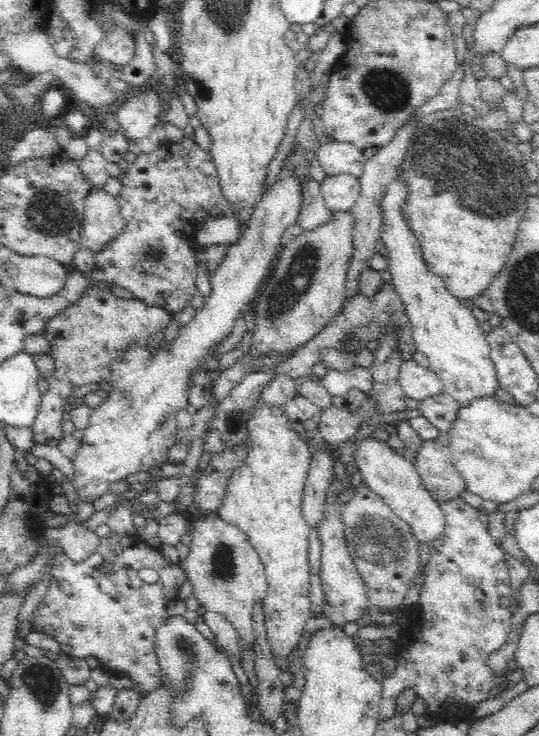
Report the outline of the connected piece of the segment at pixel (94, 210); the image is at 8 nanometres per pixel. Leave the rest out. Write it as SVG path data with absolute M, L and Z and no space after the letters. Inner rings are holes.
M98 188L85 198L85 211L81 224L81 247L93 255L106 251L108 244L124 230L118 205L112 196Z

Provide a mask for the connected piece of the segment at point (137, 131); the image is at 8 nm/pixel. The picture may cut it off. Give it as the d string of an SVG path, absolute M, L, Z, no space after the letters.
M145 90L116 110L119 130L127 142L137 144L162 122L162 105L163 98L156 91Z

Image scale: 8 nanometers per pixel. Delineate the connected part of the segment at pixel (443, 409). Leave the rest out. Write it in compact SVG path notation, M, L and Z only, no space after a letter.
M442 391L440 394L419 401L418 408L422 416L434 424L441 434L446 434L458 416L461 407L452 395Z

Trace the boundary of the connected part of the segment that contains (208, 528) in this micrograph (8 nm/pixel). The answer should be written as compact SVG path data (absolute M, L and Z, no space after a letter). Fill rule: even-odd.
M218 514L205 515L198 521L189 520L188 530L188 533L191 535L191 542L189 544L189 553L184 560L188 573L186 589L193 592L196 598L198 598L198 602L206 610L226 615L238 632L241 646L244 646L244 644L252 646L252 603L256 598L263 600L265 597L266 581L262 561L258 556L258 551L250 543L250 535L233 523L222 519Z

